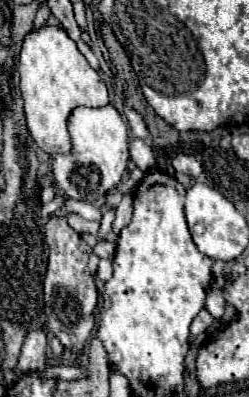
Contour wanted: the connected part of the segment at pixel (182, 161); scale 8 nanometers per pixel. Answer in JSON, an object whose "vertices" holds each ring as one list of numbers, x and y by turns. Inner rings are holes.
{"vertices":[[177,154,177,156,171,160,171,164,173,164,173,168,175,168,177,172,183,172,183,174,187,174,187,176,191,176,191,178,197,178,197,176,203,172,201,164,199,164,193,156]]}

